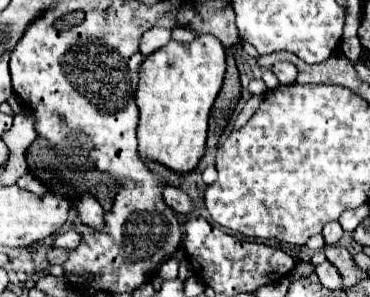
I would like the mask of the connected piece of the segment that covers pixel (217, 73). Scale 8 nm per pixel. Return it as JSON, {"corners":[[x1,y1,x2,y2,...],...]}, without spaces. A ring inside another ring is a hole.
{"corners":[[198,35,192,43,170,41,142,63,142,85,136,93,140,111,138,151,174,171,192,171,206,149,208,115,222,87,226,49,214,35]]}

